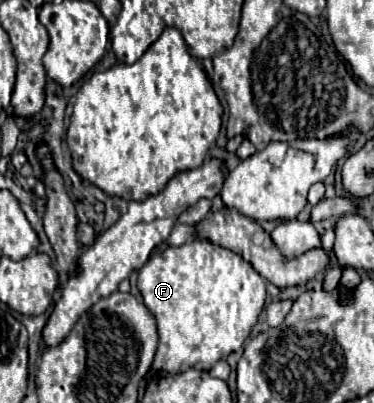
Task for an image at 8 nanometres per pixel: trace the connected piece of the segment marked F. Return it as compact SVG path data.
M201 239L157 251L139 271L137 287L143 295L145 307L155 317L159 331L159 345L153 369L173 375L185 373L189 368L209 371L219 359L241 349L265 305L265 279L237 253Z

